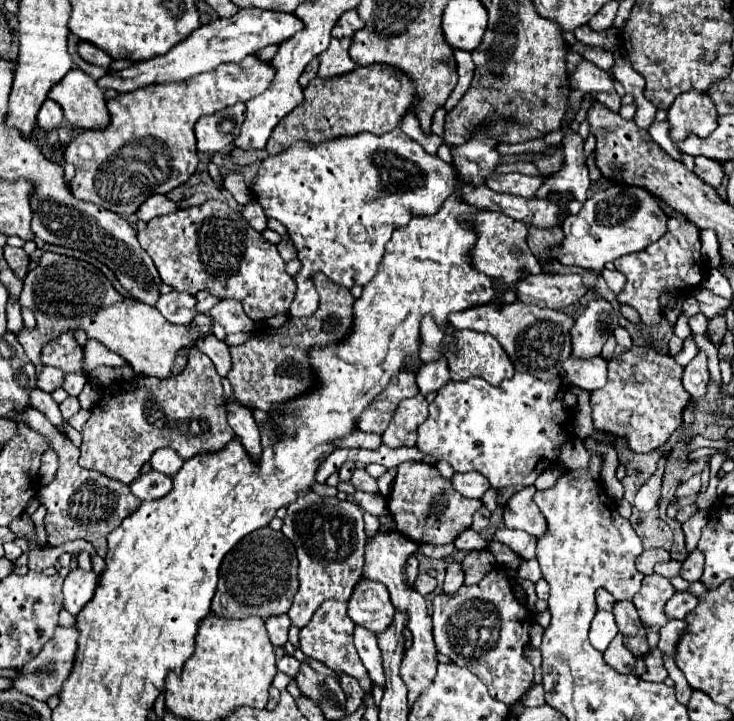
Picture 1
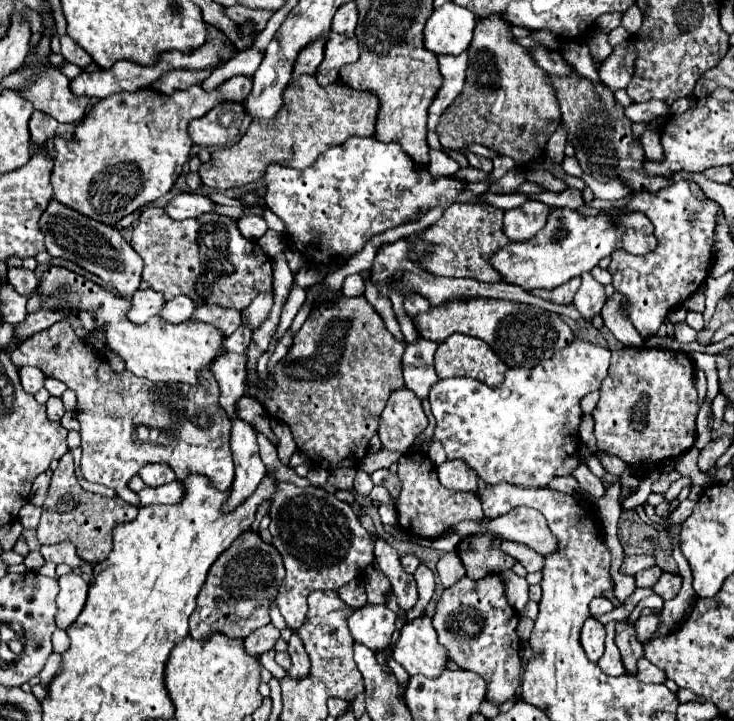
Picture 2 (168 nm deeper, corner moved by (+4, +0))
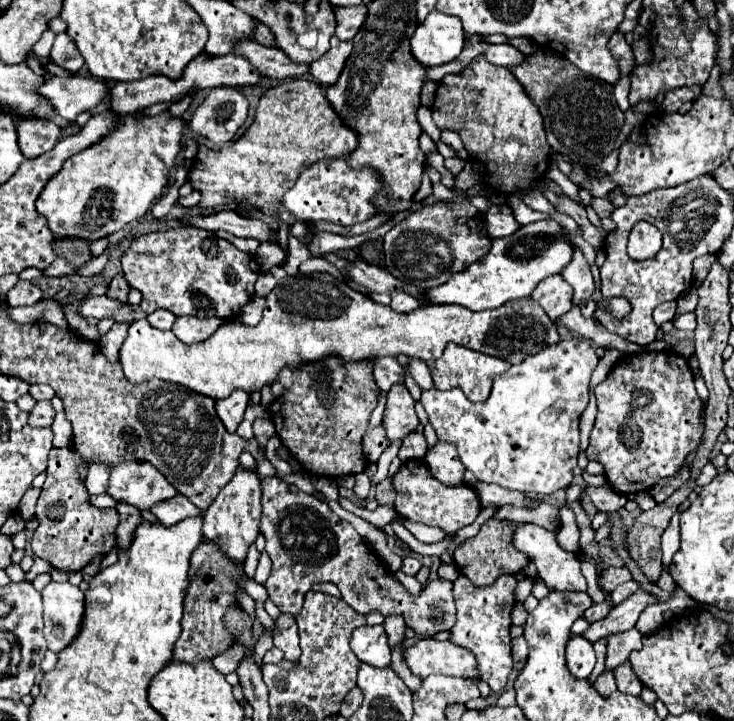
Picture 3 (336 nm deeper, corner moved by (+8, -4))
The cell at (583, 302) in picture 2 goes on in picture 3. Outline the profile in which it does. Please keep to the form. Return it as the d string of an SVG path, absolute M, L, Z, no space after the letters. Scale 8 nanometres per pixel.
M565 230L565 238L571 242L571 246L575 248L575 254L571 258L571 262L563 268L563 278L573 286L575 290L575 296L573 296L573 302L577 306L581 306L589 296L593 296L593 290L595 290L595 282L593 282L593 274L589 270L589 264L583 256L583 252L579 250L579 246L573 242L573 234L569 230Z

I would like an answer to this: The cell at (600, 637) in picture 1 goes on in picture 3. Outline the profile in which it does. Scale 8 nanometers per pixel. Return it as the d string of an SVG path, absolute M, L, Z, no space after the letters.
M573 636L567 644L567 668L575 678L587 678L595 666L593 644L581 636Z

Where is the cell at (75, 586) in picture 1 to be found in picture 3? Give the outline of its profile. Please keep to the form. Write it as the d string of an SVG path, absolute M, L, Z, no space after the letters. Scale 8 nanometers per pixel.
M51 582L41 590L43 598L43 636L47 648L59 654L79 634L85 602L83 592L69 582Z

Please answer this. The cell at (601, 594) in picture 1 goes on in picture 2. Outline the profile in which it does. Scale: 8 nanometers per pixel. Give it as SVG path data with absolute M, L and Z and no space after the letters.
M597 596L591 600L591 614L593 616L601 616L601 614L607 614L611 610L613 610L613 604L605 596Z

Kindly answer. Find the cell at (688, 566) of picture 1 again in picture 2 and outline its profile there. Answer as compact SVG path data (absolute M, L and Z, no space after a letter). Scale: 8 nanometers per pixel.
M665 572L665 574L659 578L659 582L653 586L653 590L655 590L659 596L663 596L663 600L671 600L671 598L677 596L677 592L679 592L679 588L681 588L681 582L683 582L683 578L681 578L679 574L669 574L669 572Z

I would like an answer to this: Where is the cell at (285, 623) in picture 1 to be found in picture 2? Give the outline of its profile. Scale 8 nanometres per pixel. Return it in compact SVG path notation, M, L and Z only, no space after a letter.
M267 624L267 626L261 626L259 630L251 632L245 638L245 650L249 654L257 656L257 654L263 654L263 652L271 650L277 640L279 640L279 630L273 624Z

